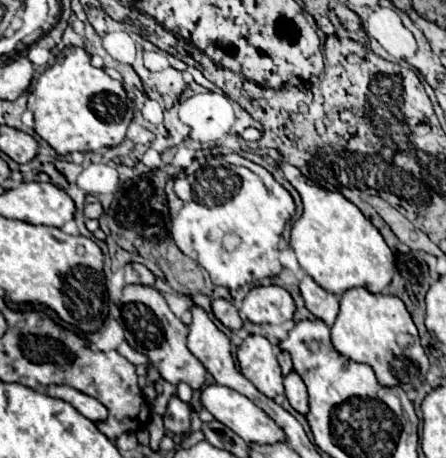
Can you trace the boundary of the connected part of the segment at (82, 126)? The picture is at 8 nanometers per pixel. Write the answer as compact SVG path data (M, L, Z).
M80 47L64 49L52 67L48 67L36 87L28 93L28 109L34 113L34 131L58 153L68 155L74 151L98 151L102 147L116 147L132 121L132 101L126 97L126 91L120 81L90 65L90 55Z

